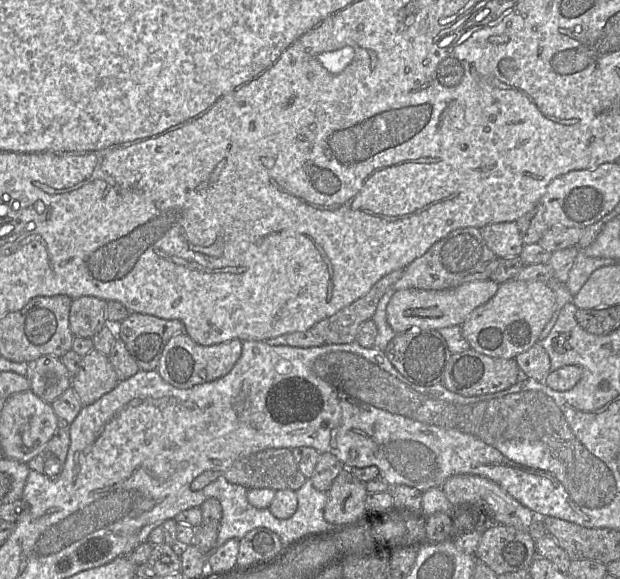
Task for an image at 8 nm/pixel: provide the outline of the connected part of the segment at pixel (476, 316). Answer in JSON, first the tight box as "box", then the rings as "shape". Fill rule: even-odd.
{"box":[461,279,555,359],"shape":[[[511,279],[508,280],[502,284],[499,285],[498,291],[496,294],[485,304],[477,307],[474,309],[470,315],[465,319],[465,321],[461,324],[462,328],[462,335],[466,339],[466,341],[469,343],[470,348],[474,349],[475,351],[485,354],[487,356],[493,357],[493,358],[501,358],[501,359],[515,359],[515,357],[530,349],[534,344],[536,344],[539,340],[539,334],[545,327],[545,325],[549,322],[551,319],[554,311],[555,311],[555,293],[550,288],[550,286],[542,281],[522,281],[518,279]]]}

